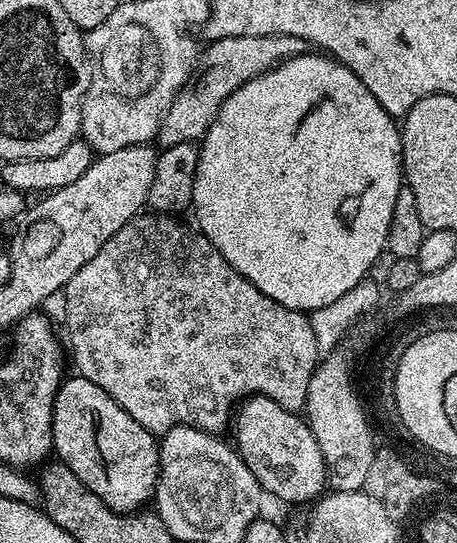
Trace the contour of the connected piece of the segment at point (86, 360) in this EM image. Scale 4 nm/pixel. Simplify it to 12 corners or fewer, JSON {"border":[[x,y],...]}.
{"border":[[139,213],[65,289],[75,371],[149,434],[305,411],[301,310]]}

